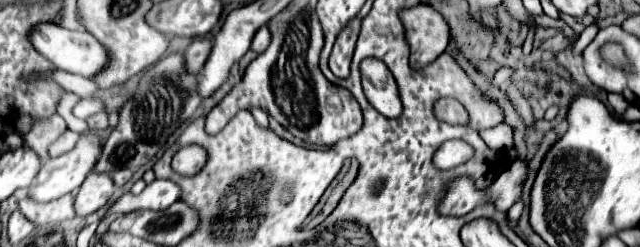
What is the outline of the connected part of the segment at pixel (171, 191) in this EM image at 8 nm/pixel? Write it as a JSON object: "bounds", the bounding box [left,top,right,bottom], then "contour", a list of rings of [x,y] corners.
{"bounds":[139,178,179,210],"contour":[[[155,178],[151,184],[145,186],[145,190],[139,194],[139,210],[165,210],[167,206],[171,206],[173,202],[179,200],[179,186],[169,182],[169,180],[161,180]]]}

